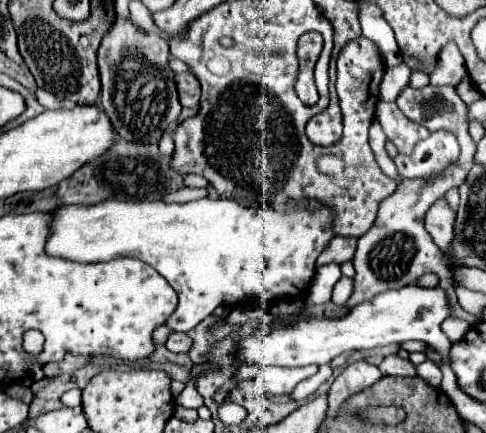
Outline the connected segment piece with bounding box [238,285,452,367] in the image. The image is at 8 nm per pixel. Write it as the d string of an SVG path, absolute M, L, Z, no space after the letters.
M406 285L402 289L380 293L372 301L356 305L354 309L350 309L350 313L346 313L340 319L308 317L288 327L274 327L274 329L264 327L256 335L242 339L238 357L244 363L258 363L258 365L280 365L280 367L326 365L336 355L346 351L372 349L378 345L418 339L438 349L446 363L448 337L440 329L440 325L446 317L450 317L450 313L452 309L448 303L448 295L442 287L426 289L420 285Z

